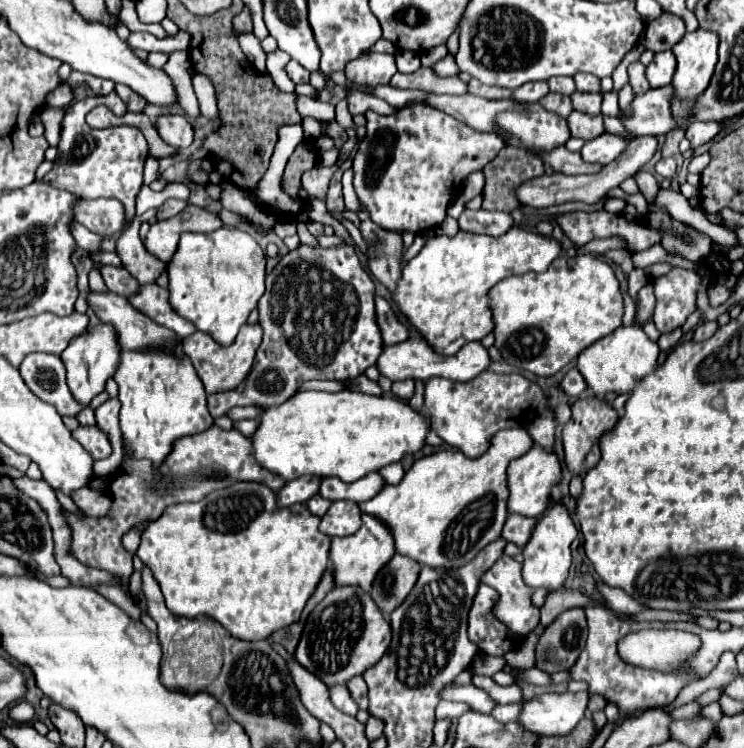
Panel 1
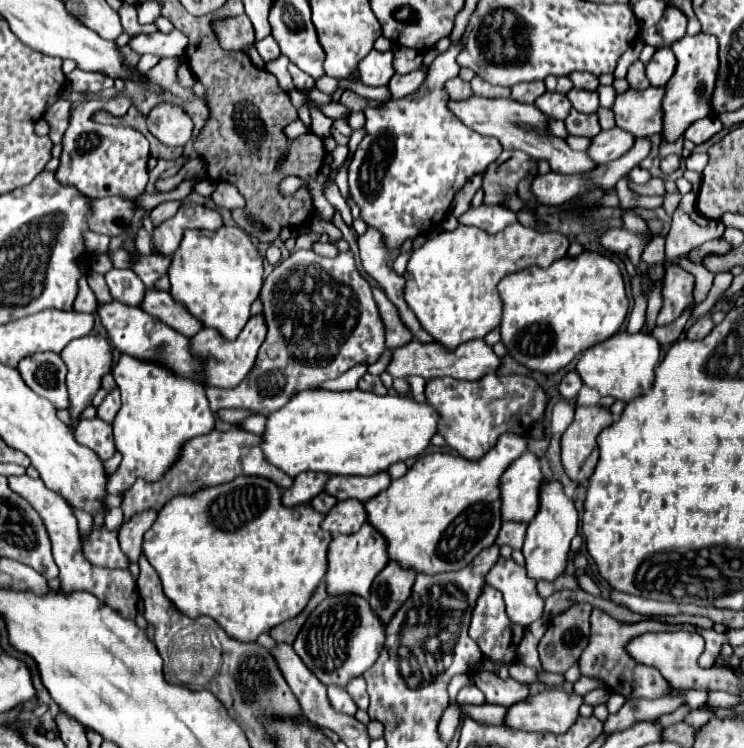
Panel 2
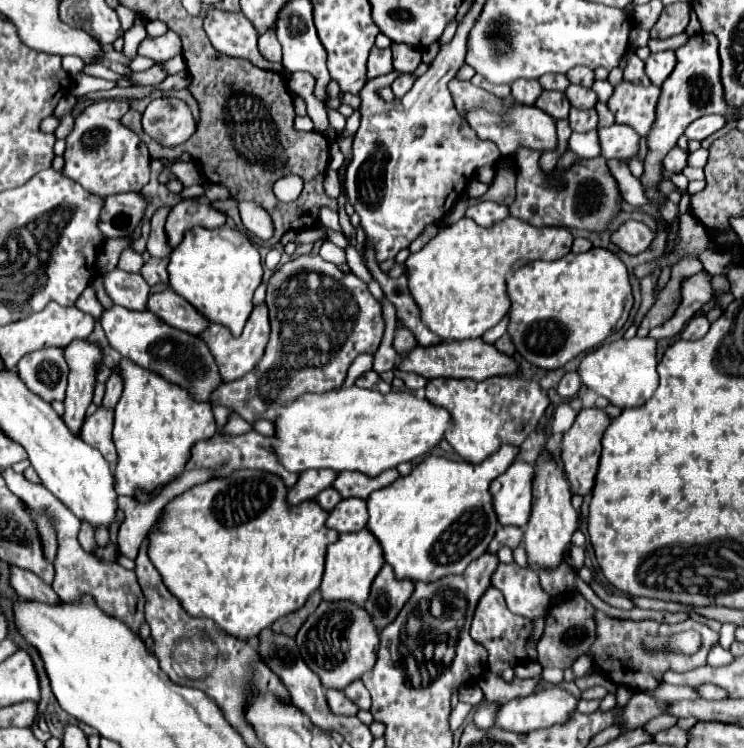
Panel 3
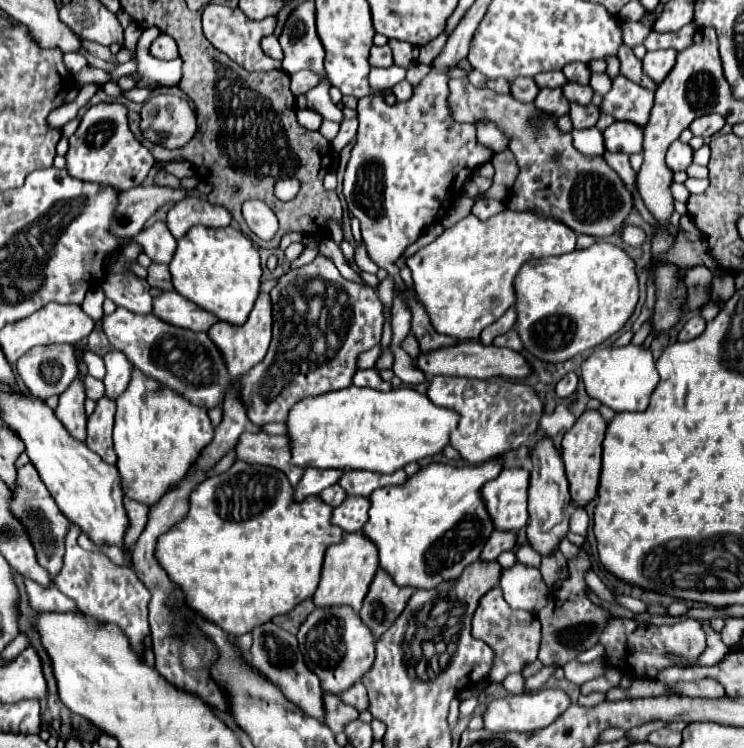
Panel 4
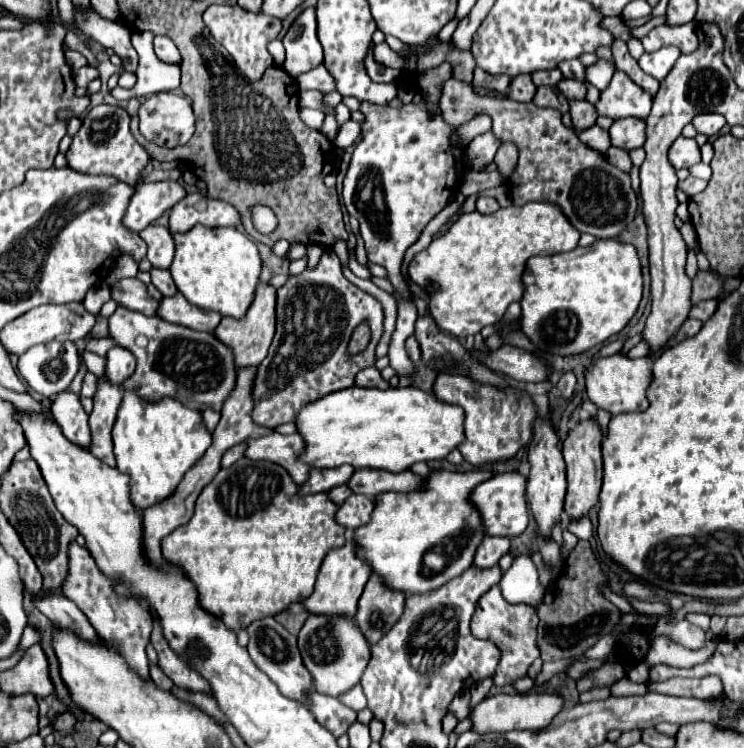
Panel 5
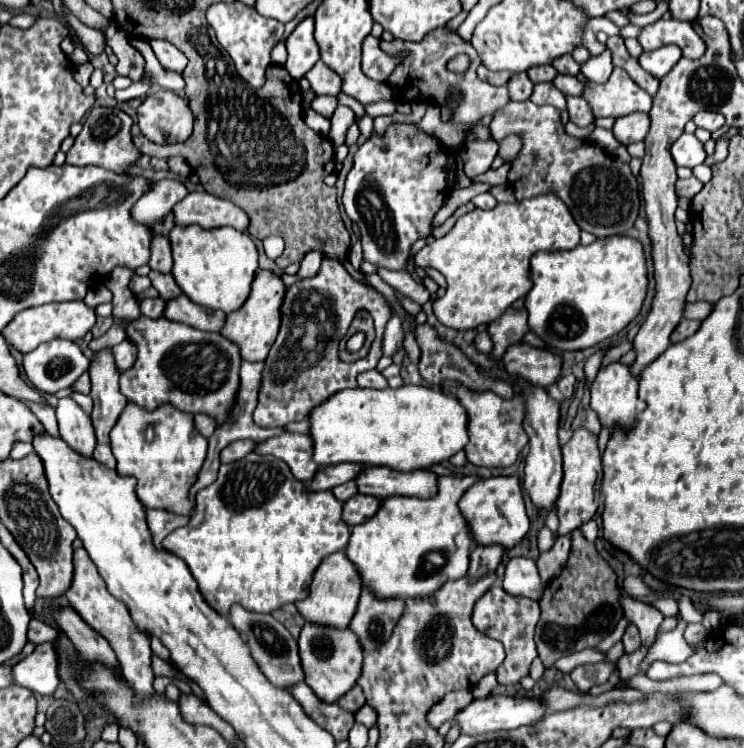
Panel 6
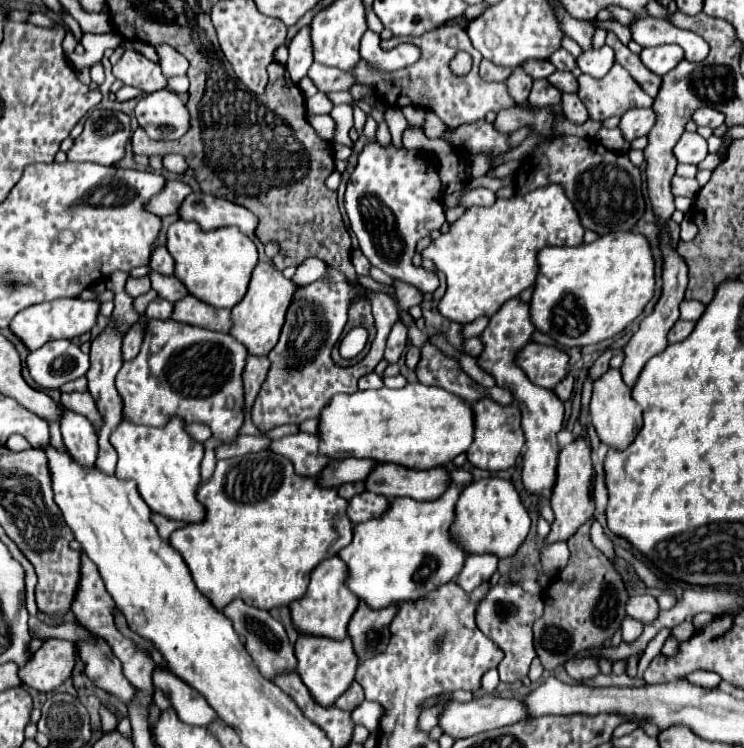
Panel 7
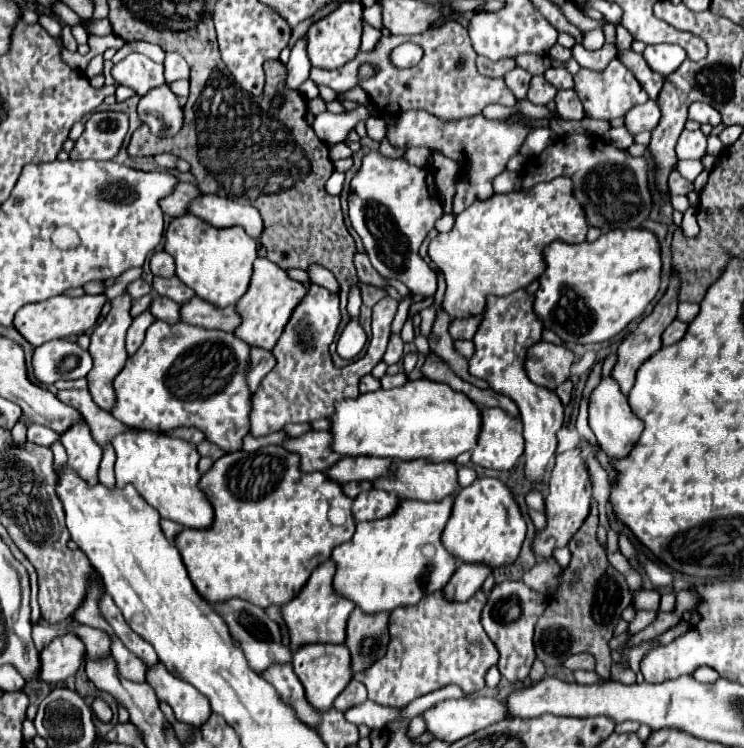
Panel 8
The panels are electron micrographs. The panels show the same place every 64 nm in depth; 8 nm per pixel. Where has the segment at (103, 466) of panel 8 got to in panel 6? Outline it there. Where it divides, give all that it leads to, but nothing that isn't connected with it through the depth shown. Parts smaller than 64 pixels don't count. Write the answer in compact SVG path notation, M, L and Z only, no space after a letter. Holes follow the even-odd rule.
M102 348L102 350L94 352L94 356L90 360L88 374L90 374L90 384L92 384L90 396L94 400L94 412L90 414L90 418L92 418L92 424L94 424L94 430L96 430L96 438L98 438L98 444L96 444L96 450L94 450L94 460L98 460L104 466L110 466L114 470L116 468L116 458L112 454L108 434L114 428L114 424L118 422L118 418L120 418L120 414L122 414L122 410L126 408L128 402L126 402L126 398L122 398L122 394L118 390L118 376L120 376L120 372L118 372L118 366L114 362L112 348Z

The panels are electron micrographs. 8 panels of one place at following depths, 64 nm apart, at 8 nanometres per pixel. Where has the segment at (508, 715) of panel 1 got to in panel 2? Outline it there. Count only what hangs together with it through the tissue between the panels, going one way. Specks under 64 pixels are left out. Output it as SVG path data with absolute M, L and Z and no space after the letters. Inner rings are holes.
M461 704L461 710L472 718L478 718L478 722L490 722L490 724L502 724L504 716L506 716L506 708L498 706L498 704L468 705Z

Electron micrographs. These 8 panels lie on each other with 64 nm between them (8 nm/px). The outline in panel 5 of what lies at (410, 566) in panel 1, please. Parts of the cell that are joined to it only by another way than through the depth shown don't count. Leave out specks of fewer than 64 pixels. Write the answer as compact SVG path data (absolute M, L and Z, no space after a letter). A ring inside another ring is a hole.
M376 574L370 576L358 604L358 614L354 616L354 622L362 630L364 638L368 638L368 644L376 644L390 632L402 616L404 600L404 592L388 590Z

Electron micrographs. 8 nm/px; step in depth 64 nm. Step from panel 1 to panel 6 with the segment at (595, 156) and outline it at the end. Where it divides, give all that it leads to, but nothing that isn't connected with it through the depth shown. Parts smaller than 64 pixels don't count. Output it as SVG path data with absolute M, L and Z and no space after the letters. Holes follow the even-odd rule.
M628 114L628 116L622 116L622 118L616 118L616 124L612 128L614 136L624 144L632 144L632 142L638 142L638 140L644 140L646 134L648 134L648 128L650 128L650 118L648 114Z

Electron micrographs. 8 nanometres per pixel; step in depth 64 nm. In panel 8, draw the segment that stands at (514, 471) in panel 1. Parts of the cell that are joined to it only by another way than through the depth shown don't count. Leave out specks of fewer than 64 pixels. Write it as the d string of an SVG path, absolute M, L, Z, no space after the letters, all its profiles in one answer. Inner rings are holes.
M478 478L462 488L454 500L450 520L442 532L444 548L460 562L484 564L490 570L512 564L526 536L526 522L512 492L498 478Z

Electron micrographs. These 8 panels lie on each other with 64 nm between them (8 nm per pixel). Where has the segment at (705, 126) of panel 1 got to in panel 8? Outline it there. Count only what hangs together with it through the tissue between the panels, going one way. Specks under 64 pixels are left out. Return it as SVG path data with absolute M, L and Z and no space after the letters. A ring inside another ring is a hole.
M692 102L690 108L688 108L688 118L690 120L696 120L700 124L712 124L716 126L720 122L720 114L706 102Z

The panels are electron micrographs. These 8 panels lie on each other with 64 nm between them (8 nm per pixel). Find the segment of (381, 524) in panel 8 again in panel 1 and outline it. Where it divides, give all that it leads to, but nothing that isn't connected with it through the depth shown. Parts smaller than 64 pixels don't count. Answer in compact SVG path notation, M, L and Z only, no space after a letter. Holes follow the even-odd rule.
M508 428L500 430L492 442L490 448L480 458L466 458L458 450L442 450L430 456L418 458L412 468L404 474L400 484L388 484L380 490L378 496L374 496L368 502L362 502L362 512L378 518L382 524L386 524L388 530L392 530L396 552L402 556L408 556L416 560L422 566L430 568L460 568L466 566L484 546L500 538L504 520L506 520L506 468L510 460L526 454L532 448L532 438L526 432L526 428Z

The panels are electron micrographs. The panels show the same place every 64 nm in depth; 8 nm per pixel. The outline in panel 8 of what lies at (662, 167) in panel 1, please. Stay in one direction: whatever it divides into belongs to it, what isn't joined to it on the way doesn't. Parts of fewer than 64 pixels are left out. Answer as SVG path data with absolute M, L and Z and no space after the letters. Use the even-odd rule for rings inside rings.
M684 130L678 138L676 146L678 160L688 160L688 158L704 158L706 154L706 136L702 130Z

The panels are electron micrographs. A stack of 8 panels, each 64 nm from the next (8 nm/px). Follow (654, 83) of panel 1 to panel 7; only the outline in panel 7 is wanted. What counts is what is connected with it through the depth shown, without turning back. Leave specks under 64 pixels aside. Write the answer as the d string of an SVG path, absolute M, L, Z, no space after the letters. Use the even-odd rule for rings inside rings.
M664 44L654 48L644 48L640 58L648 70L652 70L658 76L664 76L670 70L674 70L680 60L684 60L684 50L678 44Z

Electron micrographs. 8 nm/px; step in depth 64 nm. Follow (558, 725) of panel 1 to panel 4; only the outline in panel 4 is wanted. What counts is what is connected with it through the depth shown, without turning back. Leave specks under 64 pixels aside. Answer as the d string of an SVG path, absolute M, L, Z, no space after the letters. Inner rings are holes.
M546 688L546 690L538 690L538 692L526 692L520 696L504 696L498 700L492 700L488 704L488 708L482 714L482 722L484 722L484 730L494 730L494 732L532 732L532 730L540 730L546 728L550 722L554 722L566 708L570 706L570 698L558 690L558 688Z

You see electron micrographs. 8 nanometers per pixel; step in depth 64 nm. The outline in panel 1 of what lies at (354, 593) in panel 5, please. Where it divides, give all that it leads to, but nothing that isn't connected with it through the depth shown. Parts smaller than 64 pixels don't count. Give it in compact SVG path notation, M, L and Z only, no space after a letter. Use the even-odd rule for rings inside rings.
M364 514L362 516L362 528L352 536L338 536L332 540L330 546L330 562L332 562L332 574L334 574L334 586L358 586L362 590L370 590L376 574L384 564L394 556L394 540L390 530L382 526L380 520L374 516Z

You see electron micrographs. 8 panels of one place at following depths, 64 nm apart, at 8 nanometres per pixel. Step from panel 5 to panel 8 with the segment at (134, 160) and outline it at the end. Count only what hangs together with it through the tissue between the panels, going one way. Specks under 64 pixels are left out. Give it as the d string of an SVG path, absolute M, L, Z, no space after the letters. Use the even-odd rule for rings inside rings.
M94 112L82 136L70 152L72 160L112 160L128 132L128 116L124 112Z

